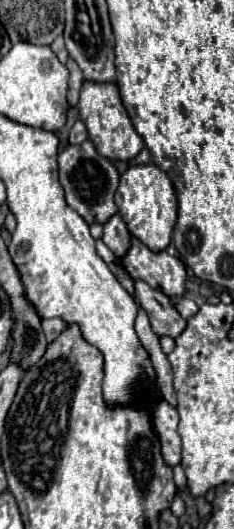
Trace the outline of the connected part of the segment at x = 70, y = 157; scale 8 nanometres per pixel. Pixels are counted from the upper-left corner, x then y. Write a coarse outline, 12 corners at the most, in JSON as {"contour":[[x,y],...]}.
{"contour":[[87,139],[59,155],[65,199],[89,225],[117,213],[119,173]]}

